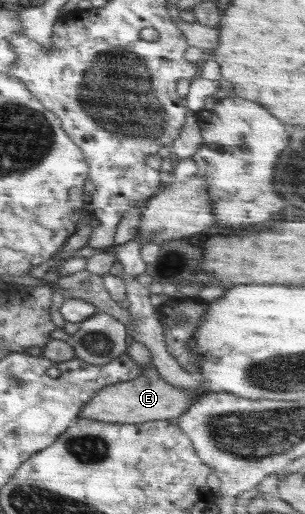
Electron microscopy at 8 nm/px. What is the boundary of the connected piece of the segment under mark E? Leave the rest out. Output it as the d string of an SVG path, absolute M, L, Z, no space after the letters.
M149 367L140 376L126 382L100 389L91 401L83 405L79 418L99 420L103 423L141 424L147 421L168 420L177 418L189 409L195 397L201 397L209 385L203 377L199 377L201 387L183 388L165 382L155 367Z

